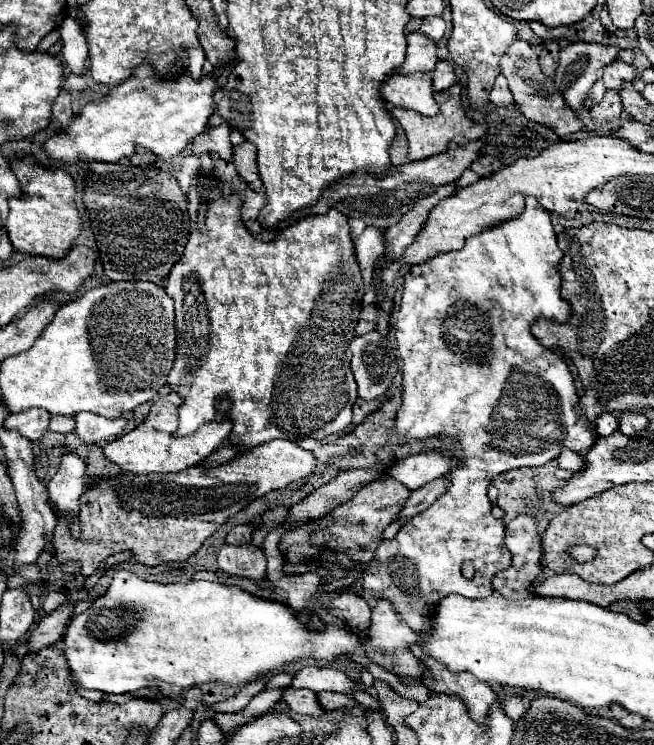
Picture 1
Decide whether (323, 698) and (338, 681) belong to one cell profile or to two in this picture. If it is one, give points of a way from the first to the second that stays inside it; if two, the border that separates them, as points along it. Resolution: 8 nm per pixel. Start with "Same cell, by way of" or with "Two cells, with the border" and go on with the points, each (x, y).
Two cells, with the border (318, 695), (320, 694), (320, 692), (337, 692), (338, 694), (345, 694), (346, 696), (352, 697), (354, 700), (356, 700), (358, 706)

